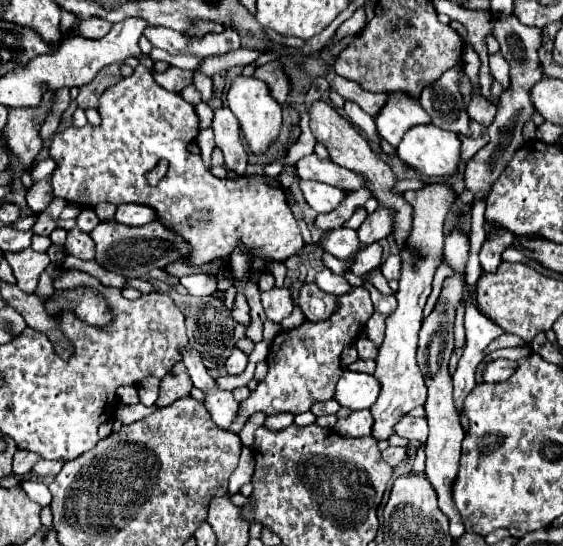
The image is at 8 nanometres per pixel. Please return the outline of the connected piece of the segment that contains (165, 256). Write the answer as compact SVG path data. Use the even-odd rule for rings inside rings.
M103 220L95 230L89 232L95 242L95 262L109 272L121 274L125 278L141 278L149 274L153 268L165 268L167 264L181 260L189 250L183 238L179 238L169 228L161 226L161 222L149 222L145 226L125 226L115 220Z

